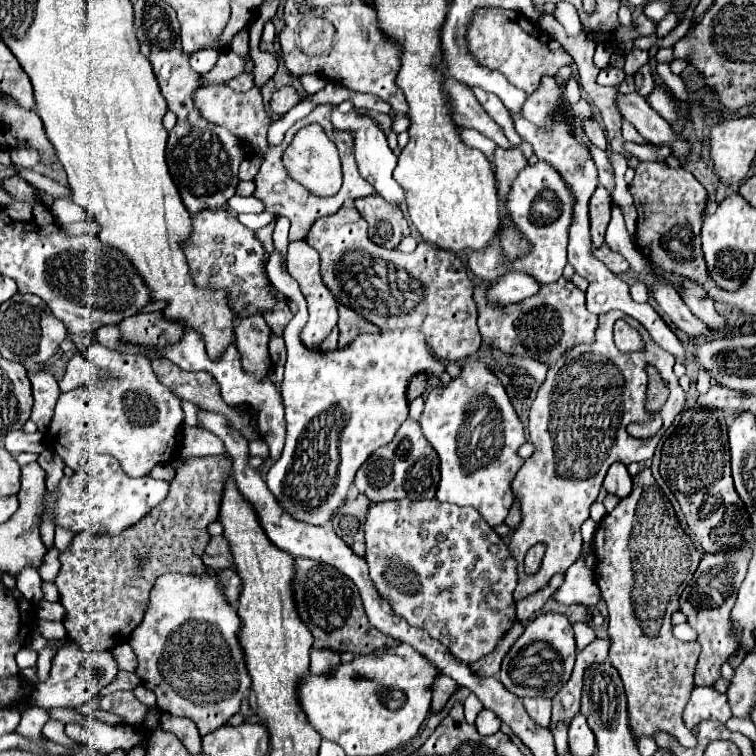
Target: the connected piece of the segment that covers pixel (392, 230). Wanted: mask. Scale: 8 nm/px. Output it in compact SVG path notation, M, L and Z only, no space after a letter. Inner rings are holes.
M359 198L355 208L369 224L371 242L383 248L397 248L409 236L409 224L399 206L387 204L383 198Z

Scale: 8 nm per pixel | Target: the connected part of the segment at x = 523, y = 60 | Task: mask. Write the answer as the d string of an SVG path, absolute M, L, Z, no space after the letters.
M489 8L475 14L475 20L467 32L467 44L473 56L491 70L501 70L511 84L515 84L525 94L535 92L541 76L553 76L561 66L573 62L573 58L561 50L559 42L547 36L539 26L529 26L531 34L521 26L521 14L513 14L503 8Z

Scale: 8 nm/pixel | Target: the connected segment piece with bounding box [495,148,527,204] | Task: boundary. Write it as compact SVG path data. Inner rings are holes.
M497 148L495 166L497 166L497 182L499 182L499 200L503 204L507 192L509 192L511 180L527 166L527 160L523 158L519 148L511 148L511 150Z

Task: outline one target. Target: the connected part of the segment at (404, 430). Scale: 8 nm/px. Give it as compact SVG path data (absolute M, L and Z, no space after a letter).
M407 418L397 430L395 438L375 450L369 460L359 468L355 476L355 486L361 494L365 494L373 502L387 500L431 500L435 498L439 486L439 456L425 440L419 422Z

